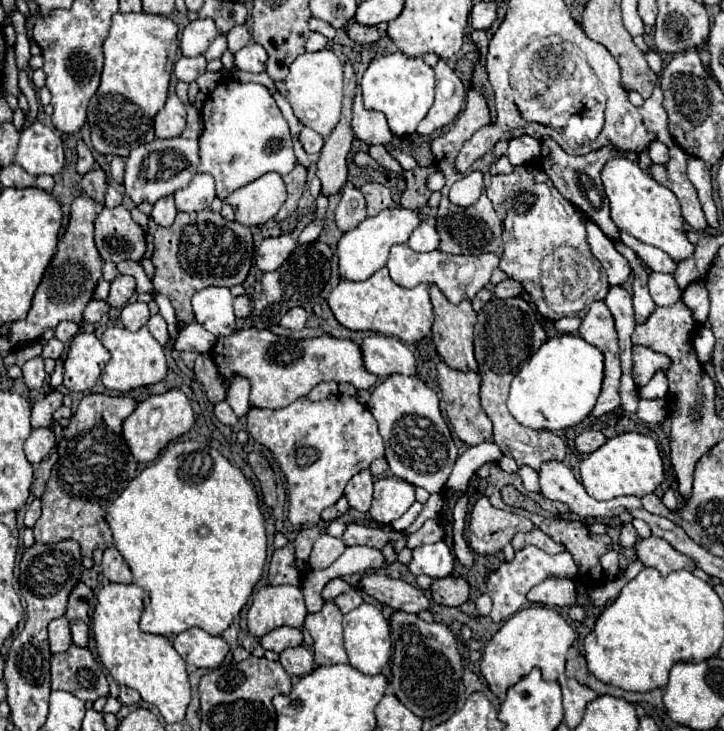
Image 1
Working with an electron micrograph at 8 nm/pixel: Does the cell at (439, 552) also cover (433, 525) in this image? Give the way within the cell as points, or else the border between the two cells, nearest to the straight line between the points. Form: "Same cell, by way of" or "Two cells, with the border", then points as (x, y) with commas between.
Two cells, with the border (412, 551), (415, 548), (422, 546), (423, 544), (430, 544), (446, 540)

